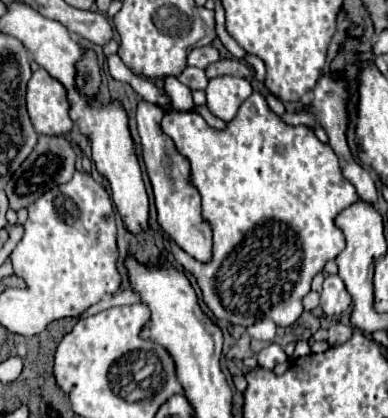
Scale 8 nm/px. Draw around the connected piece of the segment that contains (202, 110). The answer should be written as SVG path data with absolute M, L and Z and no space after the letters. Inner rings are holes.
M206 105L196 107L196 111L200 113L202 117L204 117L208 125L210 125L211 127L218 129L218 130L222 130L226 127L226 123L222 121L221 119L215 117L209 111Z

